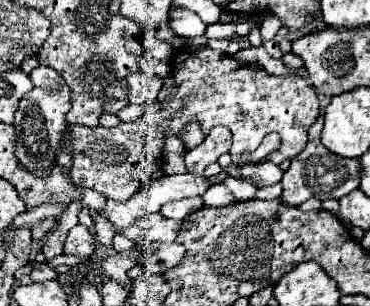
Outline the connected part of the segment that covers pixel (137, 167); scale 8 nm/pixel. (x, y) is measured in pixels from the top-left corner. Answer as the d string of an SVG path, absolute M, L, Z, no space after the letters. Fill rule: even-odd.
M208 45L178 47L172 55L172 65L174 65L174 71L168 77L164 77L164 87L170 87L170 89L162 89L160 95L164 95L164 97L158 99L160 111L156 111L154 115L140 115L138 119L134 119L130 123L120 123L118 127L112 127L112 129L68 125L66 135L68 135L70 149L74 153L70 179L78 187L94 189L94 191L102 193L104 197L116 199L116 201L130 199L136 193L136 189L140 189L144 185L148 187L148 183L152 181L152 173L160 169L162 155L164 155L164 139L168 135L184 139L184 131L190 121L198 121L204 135L208 135L210 129L216 125L226 125L232 131L232 145L229 153L232 160L240 165L248 163L242 157L256 151L262 137L268 135L270 131L282 133L282 153L274 153L274 157L268 157L264 161L282 163L284 159L294 159L306 147L308 129L320 113L320 101L316 97L314 87L308 83L308 79L304 79L304 77L276 77L276 75L266 73L264 69L250 69L246 63L242 63L234 57L228 57L222 51L214 51ZM240 111L250 111L250 113L246 113L246 117L240 119Z

